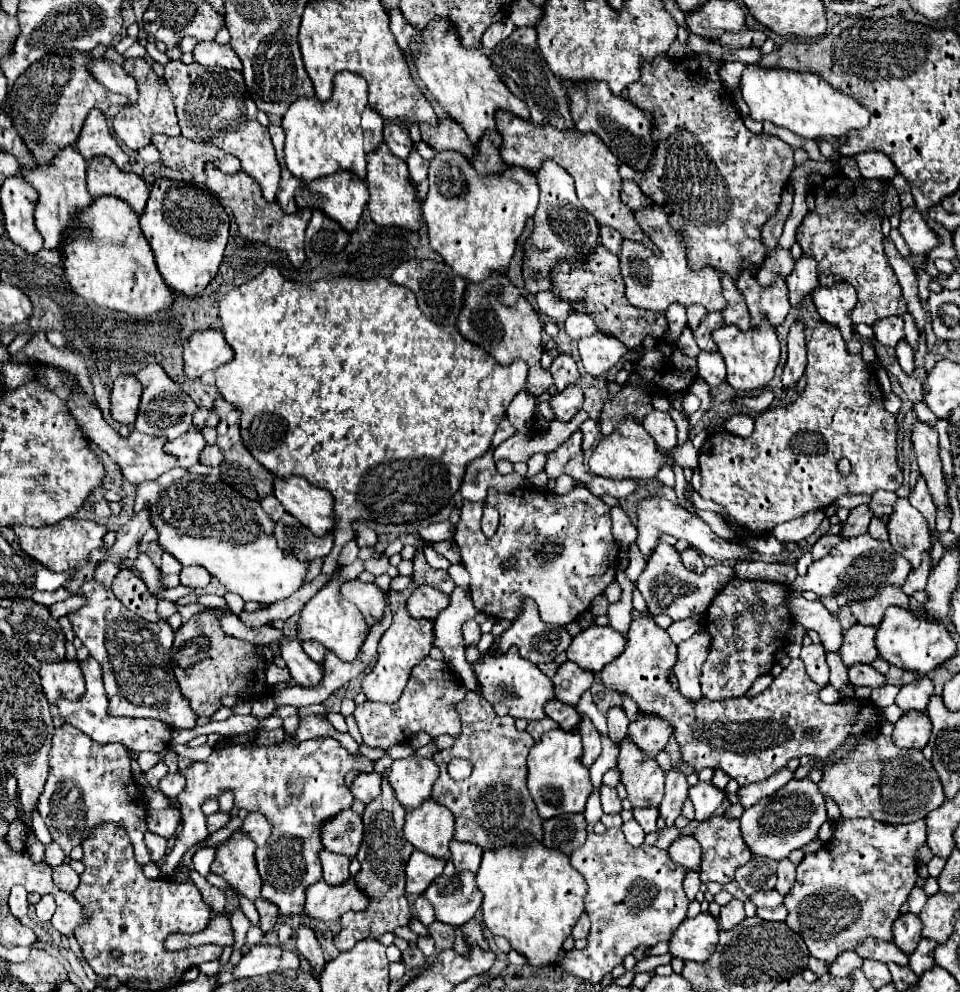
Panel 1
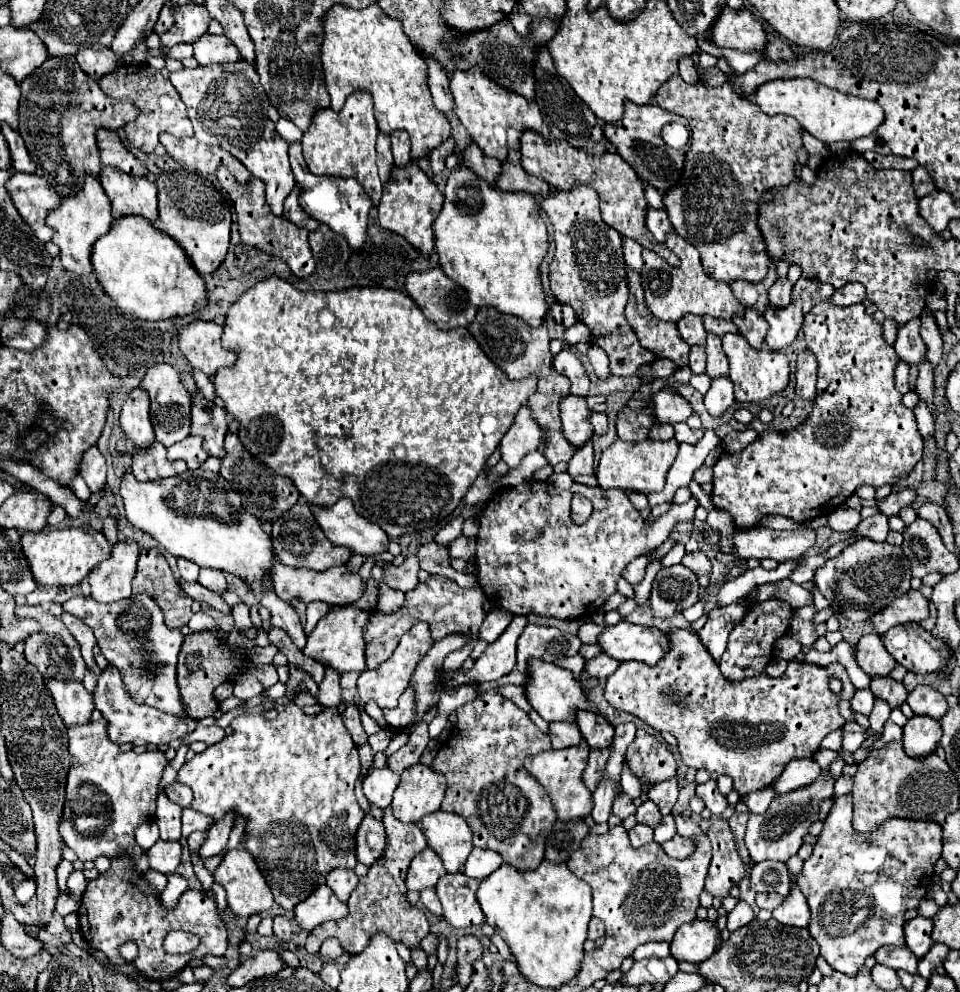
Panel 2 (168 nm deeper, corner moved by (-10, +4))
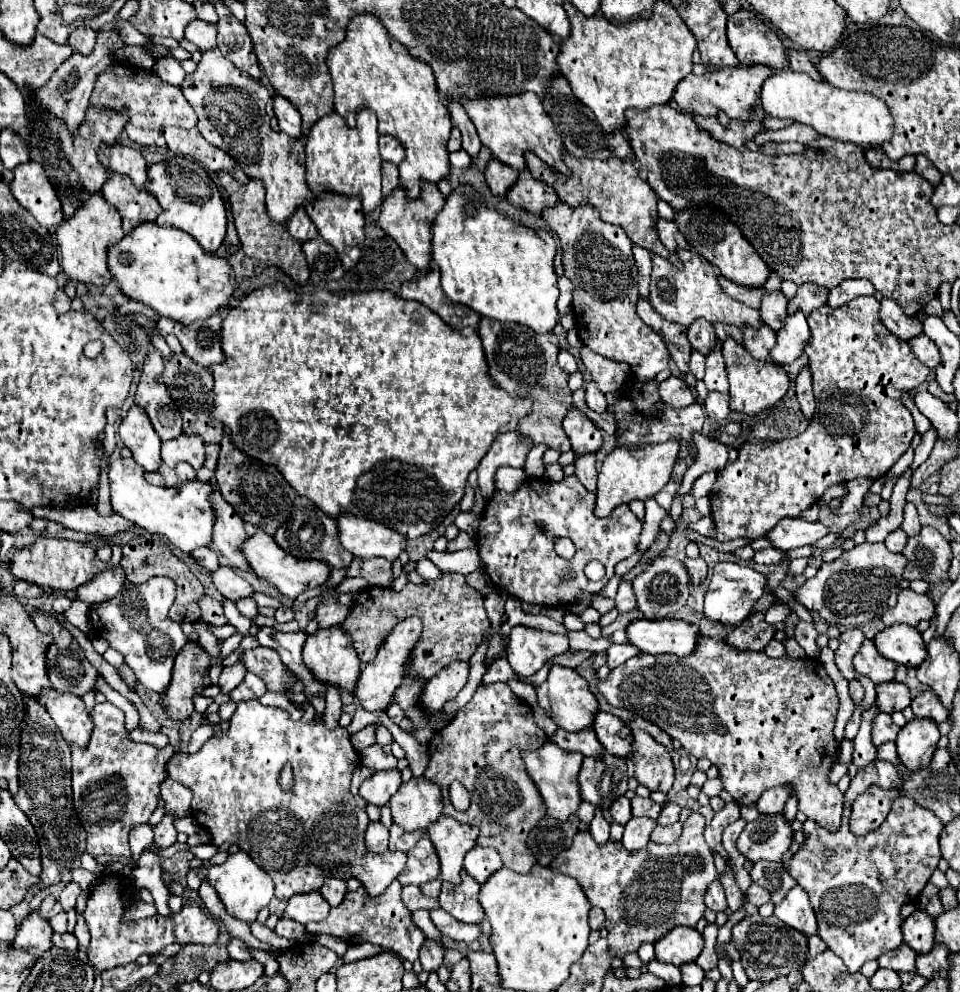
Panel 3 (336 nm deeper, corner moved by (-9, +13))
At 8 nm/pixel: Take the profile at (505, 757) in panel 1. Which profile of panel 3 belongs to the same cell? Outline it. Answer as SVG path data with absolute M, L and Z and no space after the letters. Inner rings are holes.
M492 683L480 685L458 715L436 731L428 743L430 763L424 777L442 787L442 813L480 827L478 845L494 847L500 853L504 867L516 873L528 873L534 867L536 859L530 847L526 847L526 837L546 815L546 805L542 803L534 781L526 775L520 755L526 749L532 751L540 747L544 741L546 733L534 723L530 705L518 699L506 683ZM452 781L460 781L472 797L466 811L454 809L450 803L448 787Z

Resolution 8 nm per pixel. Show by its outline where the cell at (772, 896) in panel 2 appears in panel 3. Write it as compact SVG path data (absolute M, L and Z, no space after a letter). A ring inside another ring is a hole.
M752 883L752 885L750 885L750 889L748 889L746 899L748 899L752 905L760 907L760 905L764 905L764 903L768 903L768 901L770 901L770 893L768 893L764 887L758 887L756 883Z

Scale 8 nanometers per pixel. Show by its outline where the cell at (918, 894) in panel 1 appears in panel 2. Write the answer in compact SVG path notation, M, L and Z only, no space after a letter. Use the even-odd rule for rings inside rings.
M925 896L923 900L921 900L921 904L919 904L919 908L917 908L917 912L921 914L921 916L925 916L925 918L933 918L935 914L937 914L937 904L933 902L933 898L931 896Z

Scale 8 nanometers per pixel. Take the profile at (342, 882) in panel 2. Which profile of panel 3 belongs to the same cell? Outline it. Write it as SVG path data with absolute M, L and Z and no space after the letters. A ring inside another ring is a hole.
M330 877L326 879L326 883L320 887L320 893L326 897L326 901L334 907L334 905L340 905L344 895L346 895L346 879L342 877Z

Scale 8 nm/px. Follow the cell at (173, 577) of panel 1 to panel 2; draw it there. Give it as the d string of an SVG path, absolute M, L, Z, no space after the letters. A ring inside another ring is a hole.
M179 558L179 560L177 560L177 566L179 566L179 574L181 574L183 580L187 580L187 582L195 582L195 580L199 578L199 566L197 566L197 564Z

